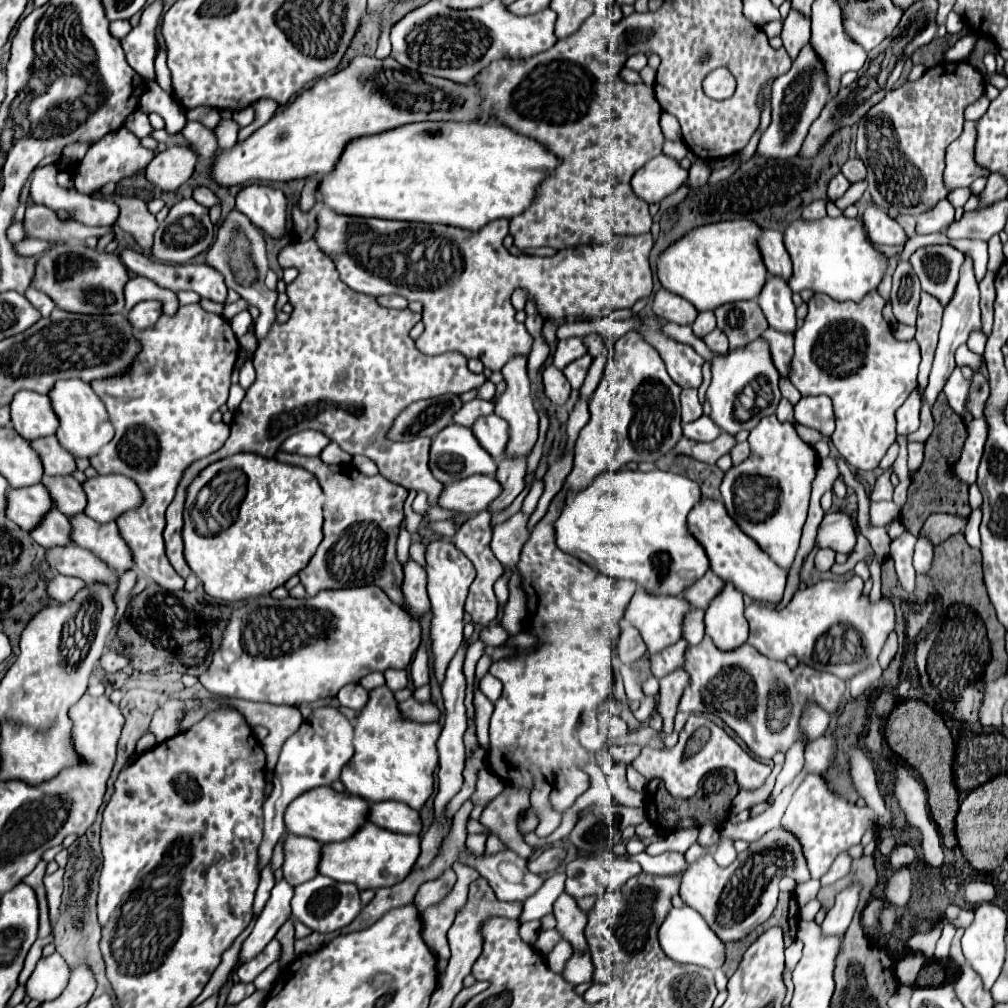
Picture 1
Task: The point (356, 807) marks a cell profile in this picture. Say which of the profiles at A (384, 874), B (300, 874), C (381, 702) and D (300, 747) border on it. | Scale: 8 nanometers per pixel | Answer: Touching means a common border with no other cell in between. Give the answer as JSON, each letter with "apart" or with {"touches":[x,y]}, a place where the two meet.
{"A":{"touches":[346,838]},"B":{"touches":[307,836]},"C":{"touches":[358,796]},"D":{"touches":[299,796]}}

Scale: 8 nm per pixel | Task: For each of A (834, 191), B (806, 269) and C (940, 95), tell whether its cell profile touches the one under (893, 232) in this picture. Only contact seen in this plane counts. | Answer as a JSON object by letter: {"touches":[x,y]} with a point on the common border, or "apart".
{"A":"apart","B":{"touches":[866,229]},"C":{"touches":[882,210]}}

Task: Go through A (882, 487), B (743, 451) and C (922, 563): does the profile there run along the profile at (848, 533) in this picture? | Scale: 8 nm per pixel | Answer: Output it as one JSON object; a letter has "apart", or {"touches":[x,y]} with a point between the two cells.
{"A":"apart","B":"apart","C":"apart"}

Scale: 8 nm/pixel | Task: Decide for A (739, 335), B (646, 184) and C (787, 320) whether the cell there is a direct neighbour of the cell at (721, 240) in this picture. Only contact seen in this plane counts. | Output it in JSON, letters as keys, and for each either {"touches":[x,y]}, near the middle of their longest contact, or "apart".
{"A":{"touches":[734,301]},"B":"apart","C":{"touches":[762,287]}}

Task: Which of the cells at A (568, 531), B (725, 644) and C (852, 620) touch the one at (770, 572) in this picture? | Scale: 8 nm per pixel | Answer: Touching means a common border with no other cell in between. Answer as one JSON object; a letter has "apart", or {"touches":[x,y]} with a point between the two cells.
{"A":{"touches":[695,536]},"B":{"touches":[735,588]},"C":{"touches":[761,603]}}

